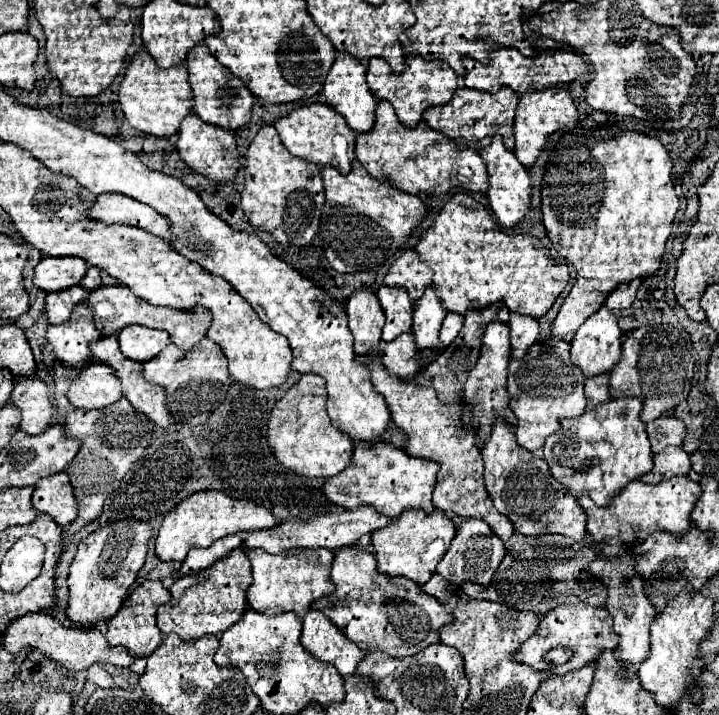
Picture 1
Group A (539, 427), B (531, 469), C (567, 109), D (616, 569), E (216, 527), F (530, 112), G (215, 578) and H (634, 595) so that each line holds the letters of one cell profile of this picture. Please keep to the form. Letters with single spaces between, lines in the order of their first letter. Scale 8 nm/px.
A
B
C F
D H
E
G

